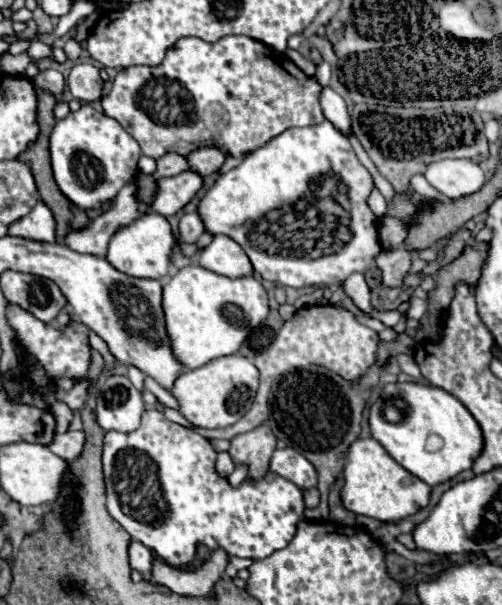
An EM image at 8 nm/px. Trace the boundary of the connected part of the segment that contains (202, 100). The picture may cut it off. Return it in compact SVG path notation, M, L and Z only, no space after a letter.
M228 35L214 43L200 37L180 37L176 45L166 51L166 57L158 67L136 65L122 69L114 77L110 93L102 97L102 109L138 141L140 151L146 157L158 159L170 151L188 155L206 145L216 147L226 155L242 157L284 129L322 123L326 119L320 107L322 89L324 87L314 77L308 77L298 67L296 77L290 75L286 71L286 57L252 37Z

